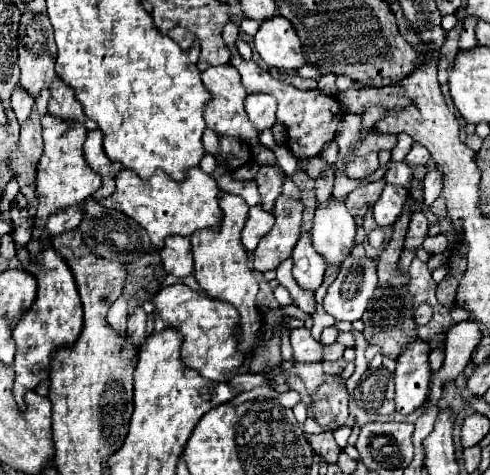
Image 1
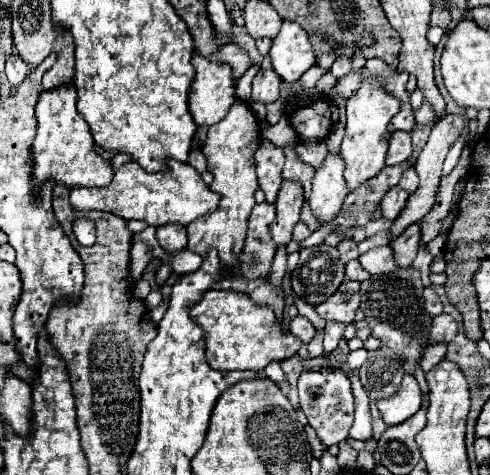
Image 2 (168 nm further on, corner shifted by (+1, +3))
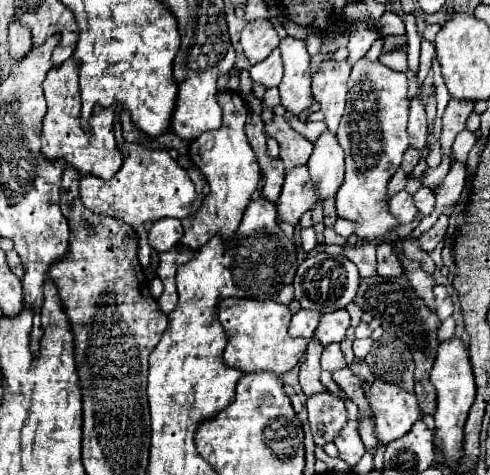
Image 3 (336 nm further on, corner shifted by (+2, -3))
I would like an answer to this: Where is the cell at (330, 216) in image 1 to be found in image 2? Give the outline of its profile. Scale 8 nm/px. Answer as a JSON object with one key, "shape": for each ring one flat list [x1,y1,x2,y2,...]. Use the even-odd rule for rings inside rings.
{"shape":[[328,156,324,164,316,170,316,176,312,180,310,208,320,224,332,222,342,210,344,198,348,194,342,170,344,162,340,156]]}

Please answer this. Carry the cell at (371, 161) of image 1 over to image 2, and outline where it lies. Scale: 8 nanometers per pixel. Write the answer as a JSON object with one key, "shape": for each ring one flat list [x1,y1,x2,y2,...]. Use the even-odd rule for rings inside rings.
{"shape":[[364,74,364,82,360,90,356,90,356,94,346,102,348,124,346,124,346,136,342,140,342,150,340,150,342,160,346,164,344,178,350,190,358,188,362,182,376,176,384,168,384,156,386,156,388,138,390,138,390,132,386,130,386,126,398,110,400,110,400,102,390,94,386,94,376,80]]}

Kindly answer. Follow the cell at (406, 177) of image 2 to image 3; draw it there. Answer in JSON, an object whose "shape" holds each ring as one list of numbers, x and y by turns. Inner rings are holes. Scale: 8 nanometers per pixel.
{"shape":[[421,186,421,190,413,196,413,200,415,200,415,206,419,208,419,212,425,216,431,214,435,208,435,194,425,186]]}

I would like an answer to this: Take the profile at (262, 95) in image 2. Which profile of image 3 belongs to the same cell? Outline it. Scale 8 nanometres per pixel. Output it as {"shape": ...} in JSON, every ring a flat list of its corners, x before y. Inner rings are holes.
{"shape":[[275,50,273,54,269,54,269,58,265,58,265,60,259,62,259,64,255,64,249,72,251,72,251,78,253,78,255,82,261,82,265,88,279,86,281,76,283,76,281,52]]}

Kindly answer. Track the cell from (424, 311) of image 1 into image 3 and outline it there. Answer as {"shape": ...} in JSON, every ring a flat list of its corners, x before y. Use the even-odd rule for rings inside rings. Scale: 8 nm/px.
{"shape":[[437,284,437,286,433,288,433,292,435,292,435,304,437,304,437,314,439,314,439,318,441,318,441,320,449,318,449,316,453,314,453,300,451,300,447,288,445,288,443,284]]}

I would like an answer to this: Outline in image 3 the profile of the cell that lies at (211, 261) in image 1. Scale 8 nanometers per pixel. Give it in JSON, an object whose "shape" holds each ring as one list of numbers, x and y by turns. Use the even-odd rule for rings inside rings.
{"shape":[[225,90,217,94,217,102,223,110,221,128,213,132,205,132,189,144,189,156,193,164,205,174,211,192,205,196,199,212,187,218,187,222,183,222,185,234,181,238,181,244,187,248,201,248,213,236,221,236,221,238,233,236,239,228,245,206,251,202,251,194,257,190,257,182,261,178,255,152,245,136,247,108,243,98,237,92]]}

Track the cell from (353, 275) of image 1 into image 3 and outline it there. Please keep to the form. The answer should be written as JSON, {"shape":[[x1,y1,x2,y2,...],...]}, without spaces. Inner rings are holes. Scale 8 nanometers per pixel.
{"shape":[[335,310,331,314,323,314,321,322,315,330,315,340,325,348,333,342,341,342,349,328,349,314,347,310]]}

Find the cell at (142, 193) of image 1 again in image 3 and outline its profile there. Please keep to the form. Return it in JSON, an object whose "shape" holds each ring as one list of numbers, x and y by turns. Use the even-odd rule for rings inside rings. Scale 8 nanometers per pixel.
{"shape":[[123,144,123,166,115,178,103,182,93,174,81,178,81,200,95,214,113,216,127,222,133,228,141,228,145,222,161,218,189,218,189,206,197,200,195,186,189,174,171,158,163,148,145,148,141,144]]}

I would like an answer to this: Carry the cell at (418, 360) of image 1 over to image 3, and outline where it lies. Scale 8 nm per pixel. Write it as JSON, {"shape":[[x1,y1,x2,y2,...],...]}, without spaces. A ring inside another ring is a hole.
{"shape":[[375,380,365,396,371,404,375,416,375,436,381,444,389,444,405,436,421,418,417,396,405,392,397,384]]}

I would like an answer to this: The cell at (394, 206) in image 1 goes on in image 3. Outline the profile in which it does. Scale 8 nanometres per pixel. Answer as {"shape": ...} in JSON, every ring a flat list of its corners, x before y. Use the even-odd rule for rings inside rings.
{"shape":[[405,190,395,194,391,198,391,214,401,222,401,224,409,224,413,222,415,214,417,214,417,208,415,208,415,202,413,202,413,196,407,194]]}

